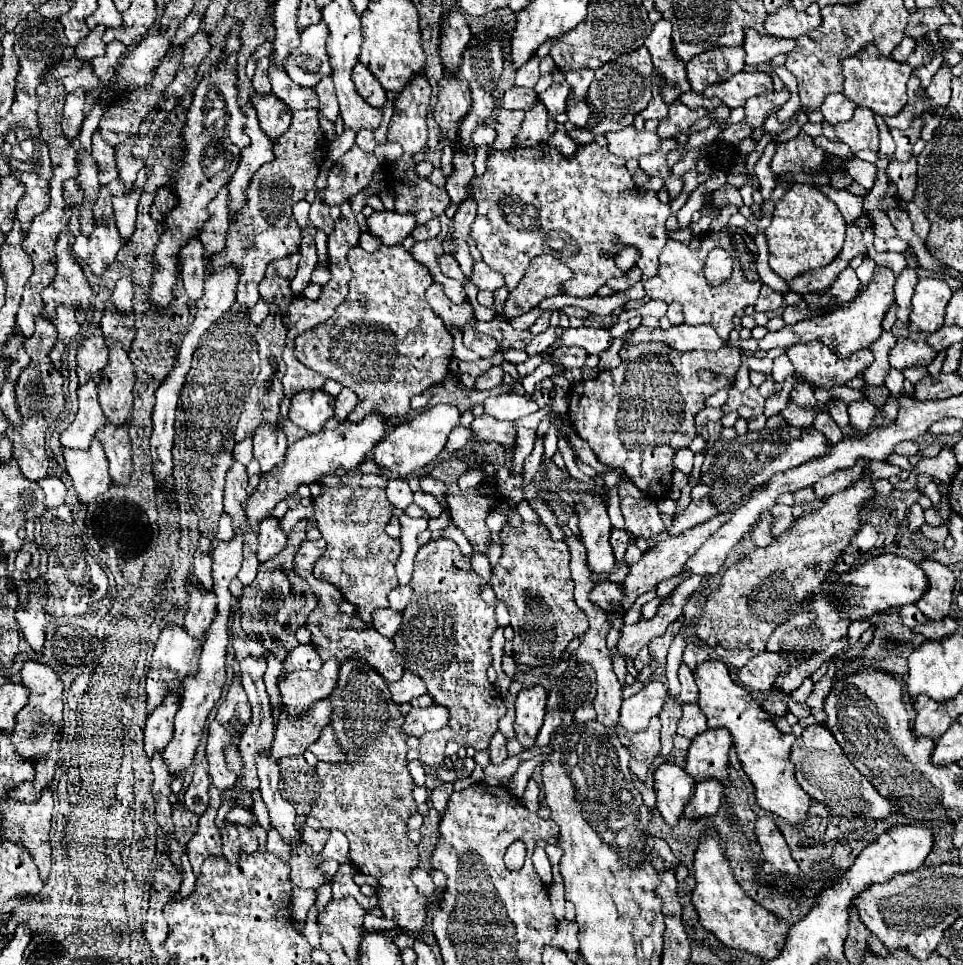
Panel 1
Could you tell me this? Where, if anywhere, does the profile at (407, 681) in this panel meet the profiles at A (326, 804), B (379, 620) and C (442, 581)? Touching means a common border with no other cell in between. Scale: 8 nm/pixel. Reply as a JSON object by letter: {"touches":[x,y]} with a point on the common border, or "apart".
{"A":{"touches":[392,698]},"B":"apart","C":{"touches":[418,677]}}

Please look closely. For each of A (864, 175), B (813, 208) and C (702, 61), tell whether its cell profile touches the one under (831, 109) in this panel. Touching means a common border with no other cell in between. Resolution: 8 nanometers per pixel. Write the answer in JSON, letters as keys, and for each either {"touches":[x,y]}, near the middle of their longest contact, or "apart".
{"A":"apart","B":"apart","C":"apart"}

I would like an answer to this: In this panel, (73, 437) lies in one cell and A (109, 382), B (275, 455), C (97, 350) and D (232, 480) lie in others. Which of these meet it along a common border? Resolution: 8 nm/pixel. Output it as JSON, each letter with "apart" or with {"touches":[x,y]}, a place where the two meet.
{"A":{"touches":[100,405]},"B":"apart","C":{"touches":[89,381]},"D":"apart"}

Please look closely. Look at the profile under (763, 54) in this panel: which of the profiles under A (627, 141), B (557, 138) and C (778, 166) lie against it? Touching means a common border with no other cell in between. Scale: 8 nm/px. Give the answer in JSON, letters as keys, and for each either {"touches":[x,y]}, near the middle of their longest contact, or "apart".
{"A":"apart","B":"apart","C":"apart"}

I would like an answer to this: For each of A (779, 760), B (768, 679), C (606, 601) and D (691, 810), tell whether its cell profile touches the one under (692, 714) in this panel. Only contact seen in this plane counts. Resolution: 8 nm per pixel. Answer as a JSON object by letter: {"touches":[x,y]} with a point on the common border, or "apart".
{"A":{"touches":[703,714]},"B":"apart","C":"apart","D":"apart"}

